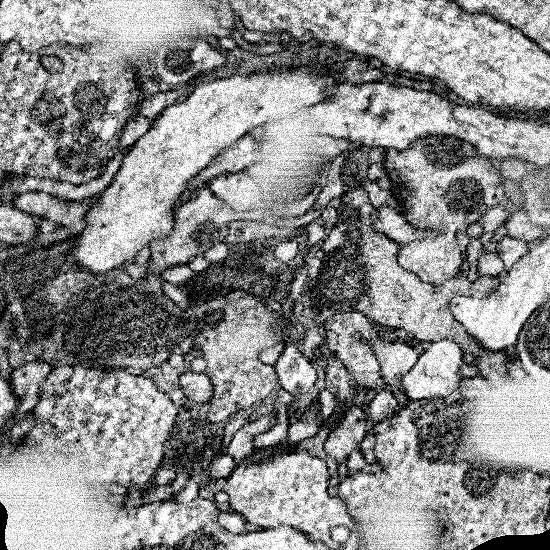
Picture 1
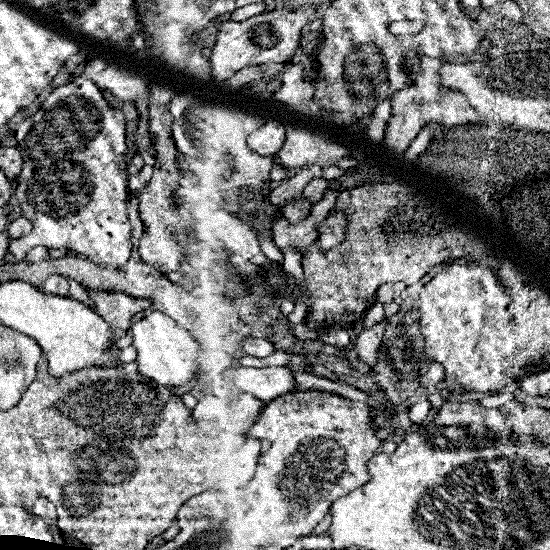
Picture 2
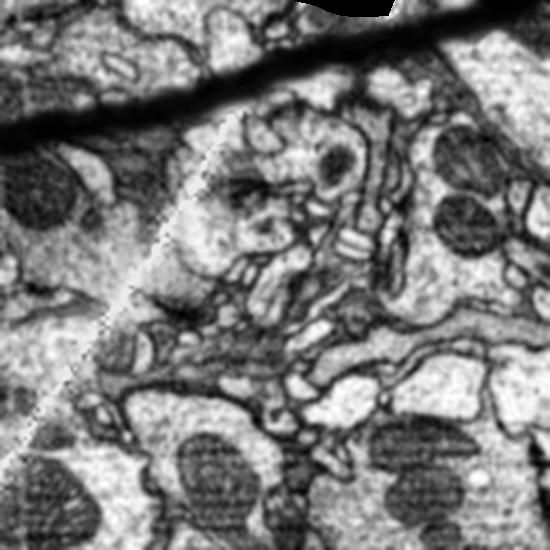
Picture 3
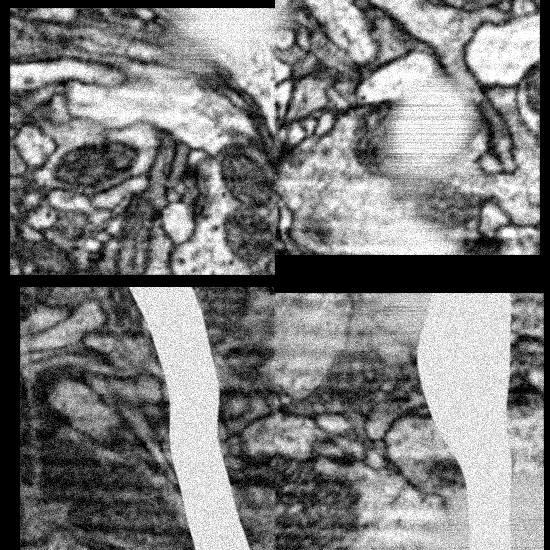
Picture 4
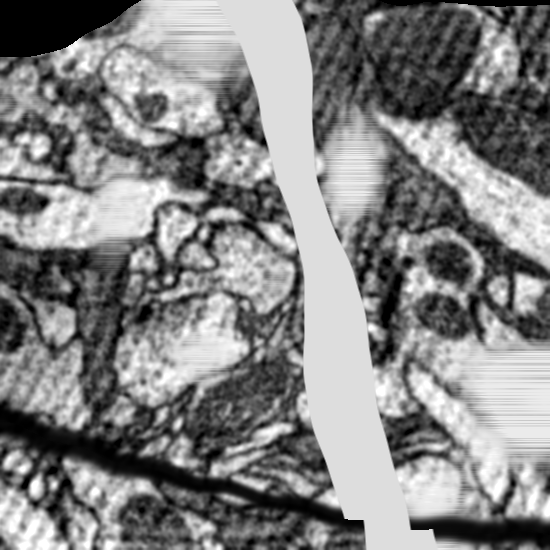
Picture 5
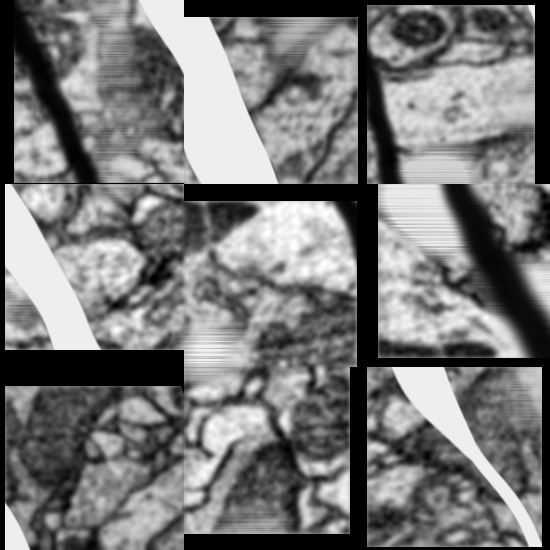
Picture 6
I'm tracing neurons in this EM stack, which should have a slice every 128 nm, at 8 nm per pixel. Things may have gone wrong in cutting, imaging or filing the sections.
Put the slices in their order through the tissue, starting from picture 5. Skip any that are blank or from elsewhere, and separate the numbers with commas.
5, 3, 2, 4, 1, 6

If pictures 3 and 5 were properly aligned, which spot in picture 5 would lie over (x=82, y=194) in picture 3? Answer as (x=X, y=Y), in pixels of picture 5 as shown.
(x=41, y=323)

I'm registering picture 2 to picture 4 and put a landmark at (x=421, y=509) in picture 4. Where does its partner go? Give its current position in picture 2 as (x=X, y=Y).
(x=344, y=506)

